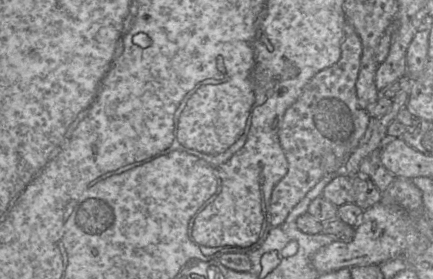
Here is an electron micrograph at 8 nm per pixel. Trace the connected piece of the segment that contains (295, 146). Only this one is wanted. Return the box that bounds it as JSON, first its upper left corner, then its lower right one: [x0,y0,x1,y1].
[269,23,370,228]

